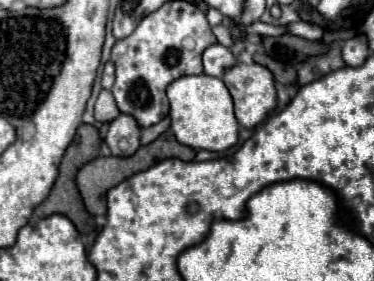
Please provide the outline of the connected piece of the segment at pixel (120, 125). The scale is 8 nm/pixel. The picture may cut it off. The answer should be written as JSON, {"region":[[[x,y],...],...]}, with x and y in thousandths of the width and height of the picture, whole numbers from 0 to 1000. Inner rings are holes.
{"region":[[[324,406],[313,413],[297,441],[291,441],[291,470],[281,484],[281,505],[286,520],[297,527],[297,548],[302,555],[324,555],[324,562],[340,562],[340,555],[356,555],[366,541],[366,527],[377,520],[372,505],[372,477],[377,477],[377,456],[372,441],[361,434],[361,420],[350,420],[345,406]],[[324,491],[340,491],[345,498],[345,527],[340,534],[324,534],[318,527],[318,498]]]}

